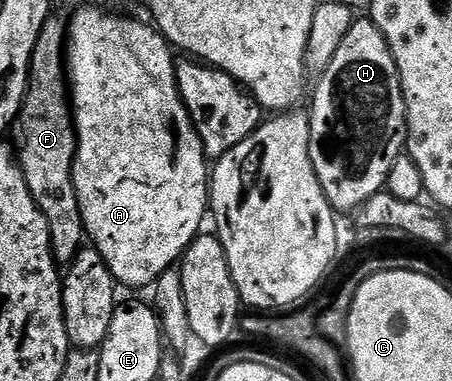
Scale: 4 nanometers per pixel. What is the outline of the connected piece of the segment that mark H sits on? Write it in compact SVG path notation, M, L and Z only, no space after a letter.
M356 18L352 22L349 33L345 33L345 41L341 41L341 49L337 49L333 61L314 86L315 96L309 106L309 157L313 161L317 181L321 181L321 189L336 212L358 212L369 197L386 188L389 169L393 169L407 145L407 106L399 70L385 37L370 18Z

